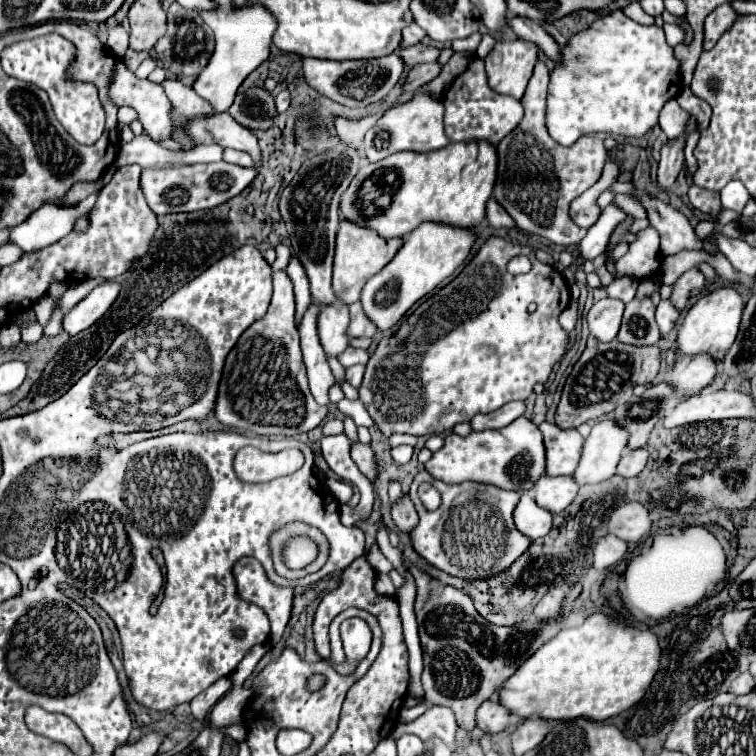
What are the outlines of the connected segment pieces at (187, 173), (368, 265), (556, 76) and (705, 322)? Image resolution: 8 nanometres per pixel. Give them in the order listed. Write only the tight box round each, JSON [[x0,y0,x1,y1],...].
[[142,162,256,216],[332,220,402,304],[546,10,682,146],[676,286,744,364]]

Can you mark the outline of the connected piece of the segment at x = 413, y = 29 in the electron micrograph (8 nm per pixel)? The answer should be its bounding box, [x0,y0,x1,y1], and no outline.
[402,24,426,46]

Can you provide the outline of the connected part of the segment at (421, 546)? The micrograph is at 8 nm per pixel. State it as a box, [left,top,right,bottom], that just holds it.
[408,470,530,580]

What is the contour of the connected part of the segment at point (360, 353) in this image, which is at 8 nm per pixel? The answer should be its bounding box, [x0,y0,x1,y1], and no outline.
[338,346,370,368]

